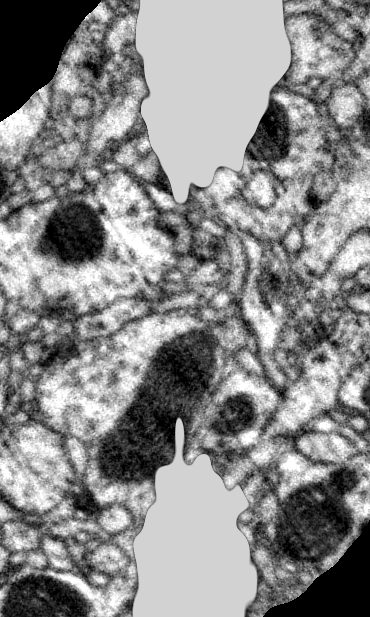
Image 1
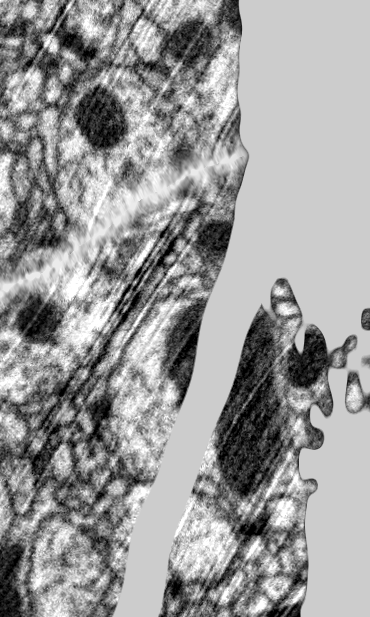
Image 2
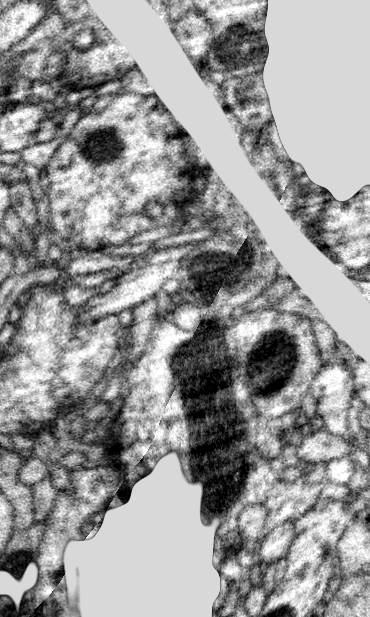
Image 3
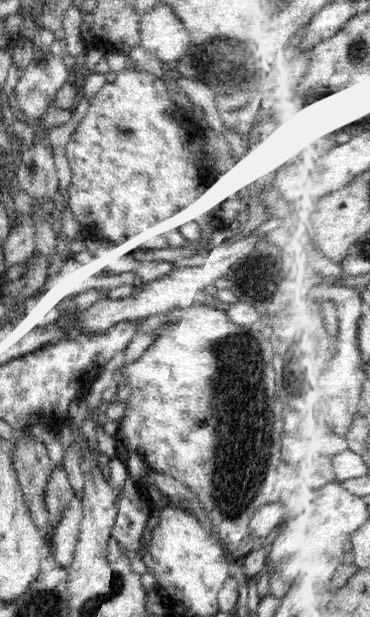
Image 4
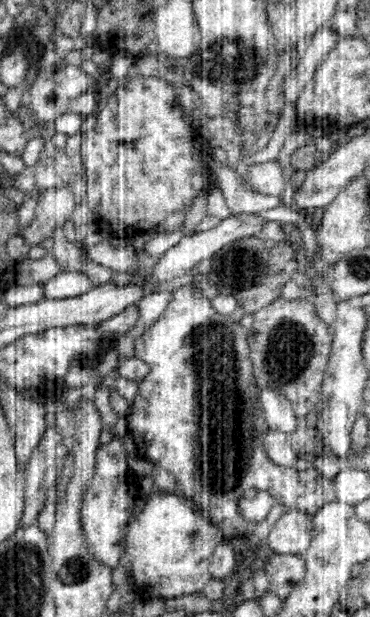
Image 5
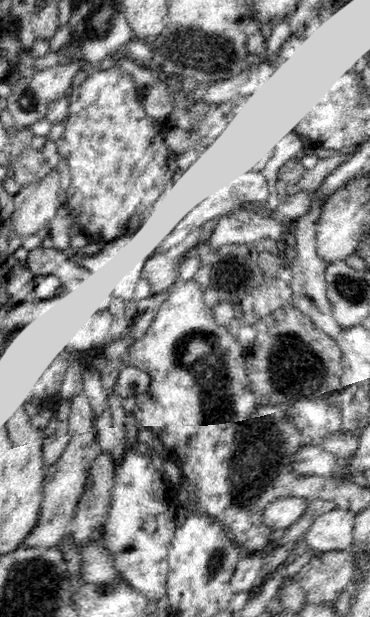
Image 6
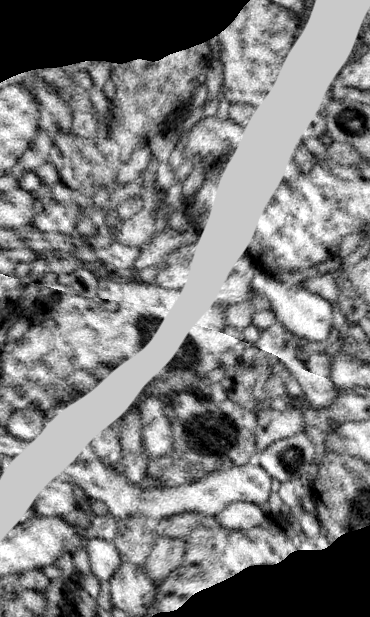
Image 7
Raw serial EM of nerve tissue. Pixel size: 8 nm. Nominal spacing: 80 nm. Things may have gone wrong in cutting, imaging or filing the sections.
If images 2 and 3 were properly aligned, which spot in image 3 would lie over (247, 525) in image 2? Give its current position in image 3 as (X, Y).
(226, 541)

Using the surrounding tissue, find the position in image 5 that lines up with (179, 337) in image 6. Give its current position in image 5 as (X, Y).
(184, 329)

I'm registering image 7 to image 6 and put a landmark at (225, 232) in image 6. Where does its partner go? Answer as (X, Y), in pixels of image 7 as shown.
(268, 332)

